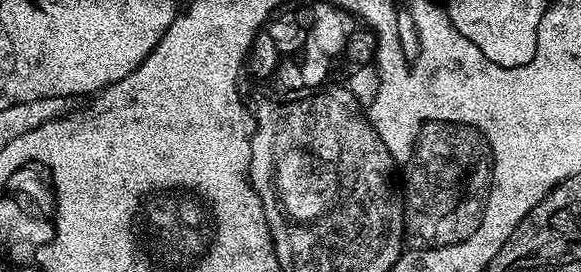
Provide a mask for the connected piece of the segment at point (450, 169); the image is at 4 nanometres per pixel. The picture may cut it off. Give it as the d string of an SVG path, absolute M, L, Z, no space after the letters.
M401 166L399 178L403 183L403 201L405 203L405 240L404 245L417 254L429 254L437 250L453 250L457 246L466 246L481 230L481 218L469 226L469 210L461 210L457 206L457 198L465 198L469 190L461 190L457 182L465 182L473 170L465 170L465 166Z

